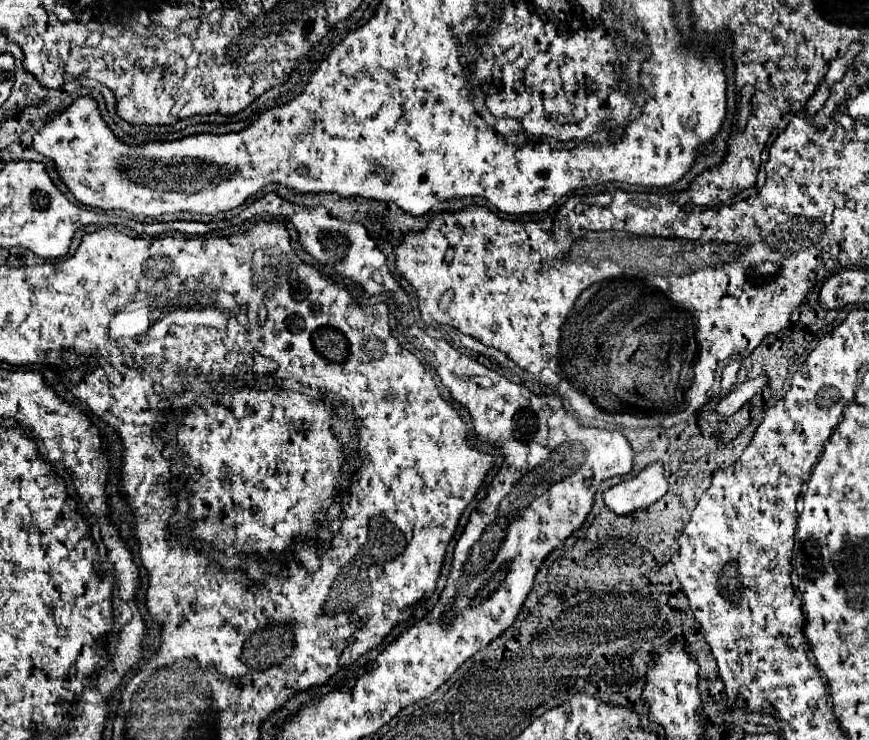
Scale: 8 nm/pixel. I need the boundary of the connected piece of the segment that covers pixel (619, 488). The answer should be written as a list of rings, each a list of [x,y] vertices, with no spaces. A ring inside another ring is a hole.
[[[651,463],[633,479],[621,481],[603,493],[609,509],[617,515],[629,515],[637,509],[649,507],[667,493],[667,479],[663,477],[663,465]]]

